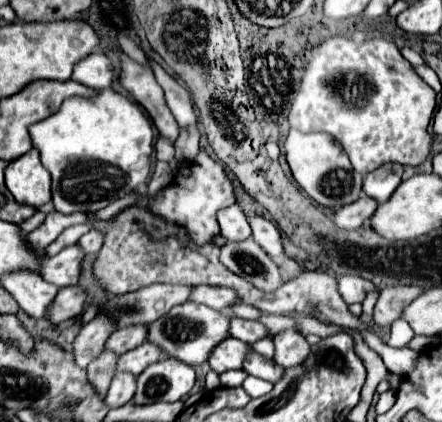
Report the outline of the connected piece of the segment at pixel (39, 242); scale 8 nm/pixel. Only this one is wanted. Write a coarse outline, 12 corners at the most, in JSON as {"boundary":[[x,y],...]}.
{"boundary":[[54,210],[42,226],[26,236],[32,248],[44,250],[74,224],[88,220],[86,212],[66,216]]}

